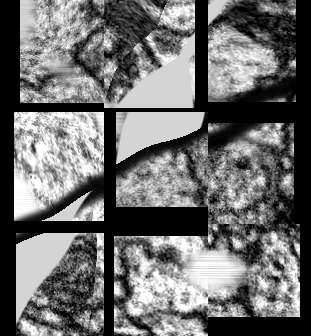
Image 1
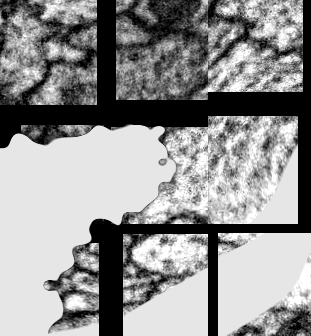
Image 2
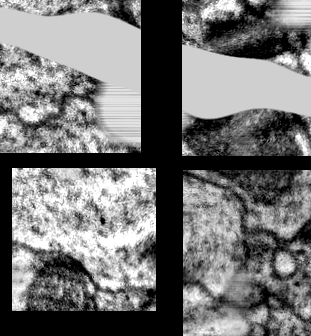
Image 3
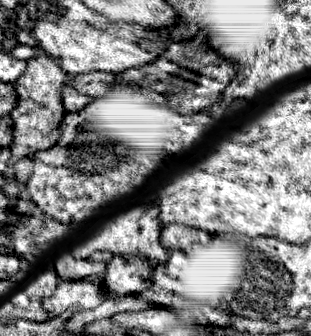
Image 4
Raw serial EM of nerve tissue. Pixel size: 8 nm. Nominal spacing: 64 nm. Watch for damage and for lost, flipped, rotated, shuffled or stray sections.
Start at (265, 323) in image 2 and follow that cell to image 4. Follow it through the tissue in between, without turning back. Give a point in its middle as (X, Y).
(192, 243)

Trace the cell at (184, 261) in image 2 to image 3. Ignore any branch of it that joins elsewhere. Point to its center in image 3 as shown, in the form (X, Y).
(198, 318)

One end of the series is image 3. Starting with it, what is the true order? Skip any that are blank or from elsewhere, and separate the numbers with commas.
3, 4, 1, 2

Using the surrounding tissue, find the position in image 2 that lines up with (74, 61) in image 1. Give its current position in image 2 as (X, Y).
(234, 39)

